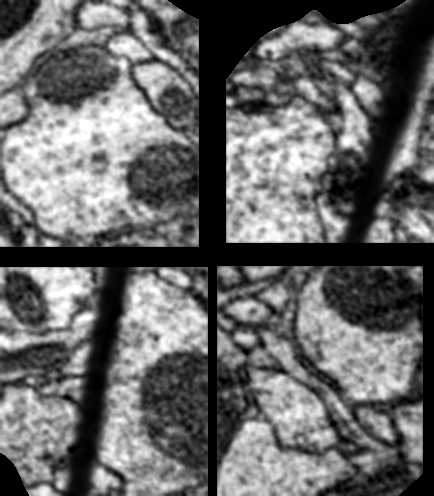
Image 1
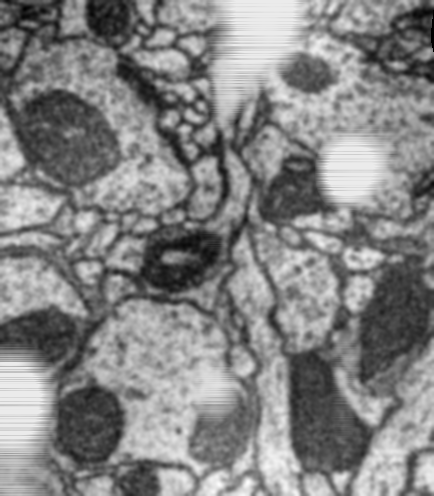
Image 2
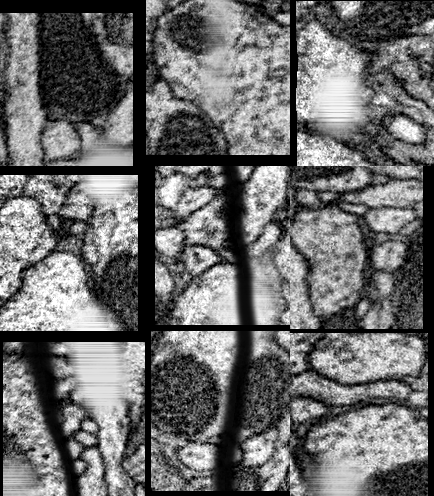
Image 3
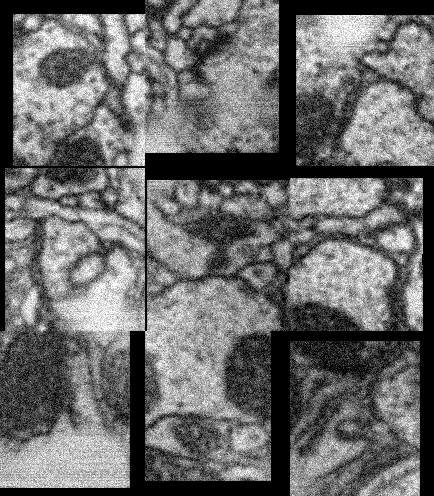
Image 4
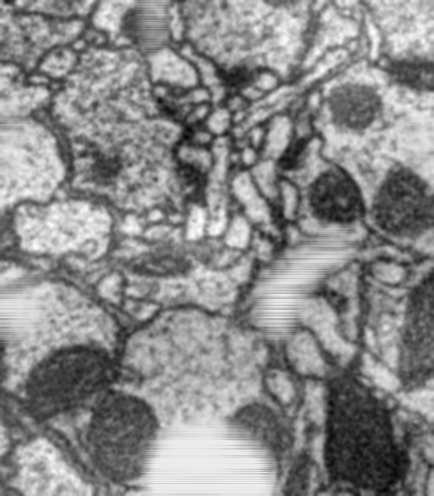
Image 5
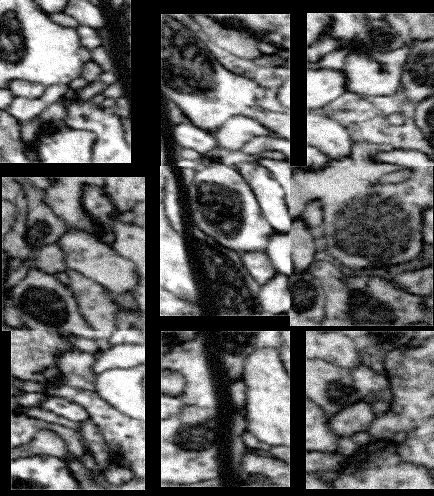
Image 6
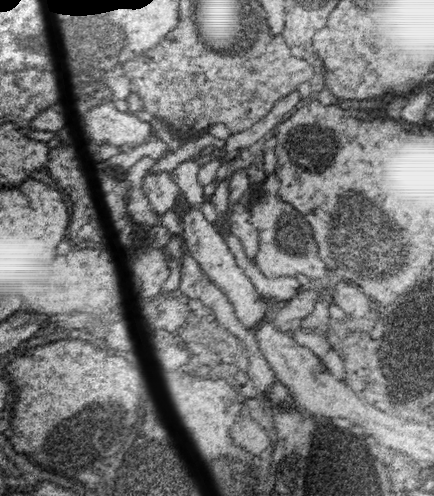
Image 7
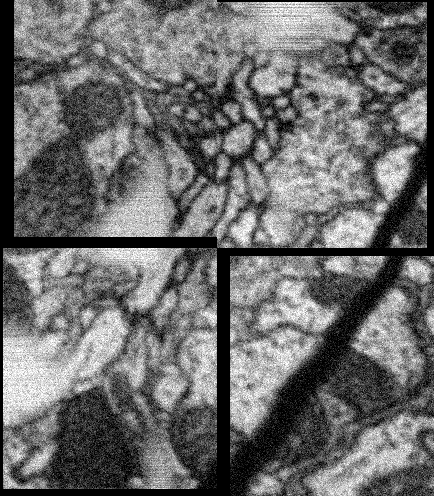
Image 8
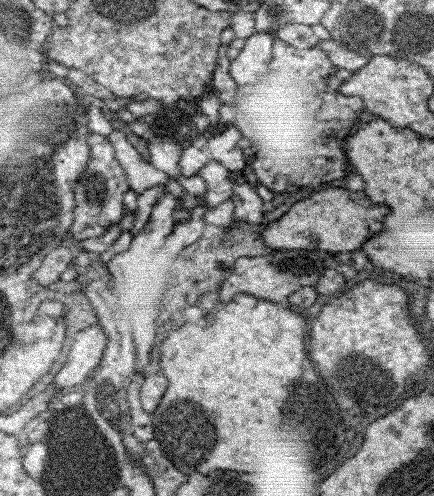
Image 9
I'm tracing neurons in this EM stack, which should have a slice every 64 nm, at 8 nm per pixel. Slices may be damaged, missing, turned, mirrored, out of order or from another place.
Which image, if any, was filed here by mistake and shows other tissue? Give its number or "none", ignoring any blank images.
6

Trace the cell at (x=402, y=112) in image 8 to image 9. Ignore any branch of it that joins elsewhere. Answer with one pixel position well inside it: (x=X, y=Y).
(x=398, y=90)

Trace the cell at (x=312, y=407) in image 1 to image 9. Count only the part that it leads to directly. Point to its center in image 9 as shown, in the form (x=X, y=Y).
(x=335, y=220)

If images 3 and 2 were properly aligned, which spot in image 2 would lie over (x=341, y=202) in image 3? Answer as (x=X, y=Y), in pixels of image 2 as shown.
(x=317, y=237)

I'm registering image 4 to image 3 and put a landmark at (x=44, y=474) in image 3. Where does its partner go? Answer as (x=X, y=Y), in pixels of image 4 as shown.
(x=232, y=114)

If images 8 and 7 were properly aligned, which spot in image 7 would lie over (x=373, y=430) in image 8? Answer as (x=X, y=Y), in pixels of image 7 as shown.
(x=74, y=491)

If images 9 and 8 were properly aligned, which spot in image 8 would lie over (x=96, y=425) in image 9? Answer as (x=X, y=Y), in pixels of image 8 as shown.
(x=109, y=419)

